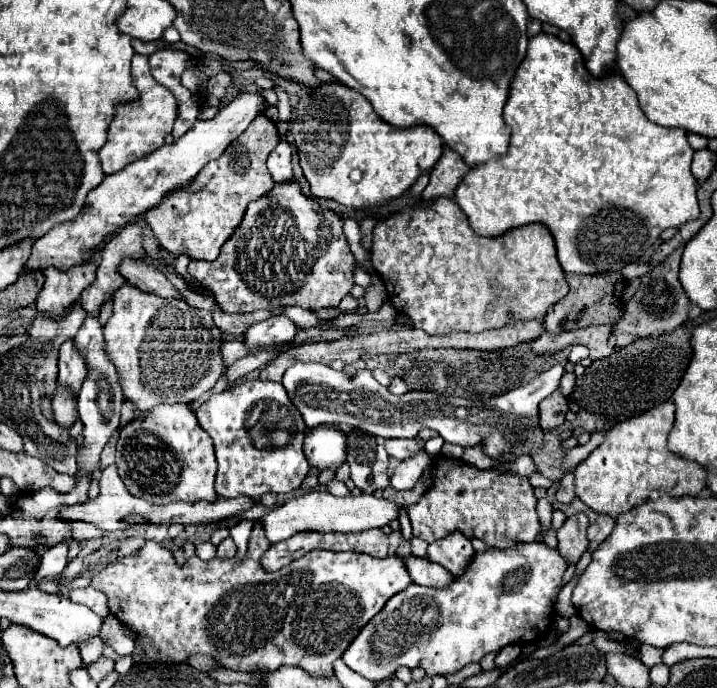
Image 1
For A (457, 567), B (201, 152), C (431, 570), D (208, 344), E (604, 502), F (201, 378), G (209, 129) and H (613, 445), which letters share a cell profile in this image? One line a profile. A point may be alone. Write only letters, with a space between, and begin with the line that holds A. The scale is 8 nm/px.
A
B G
C
D F
E H

